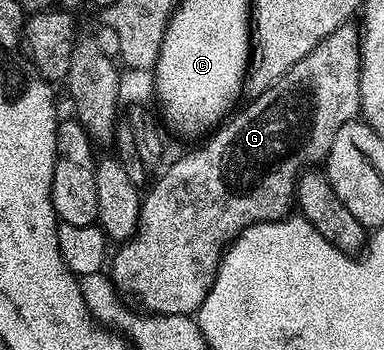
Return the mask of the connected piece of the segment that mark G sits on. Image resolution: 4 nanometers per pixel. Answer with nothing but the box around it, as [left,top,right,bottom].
[111,22,361,316]

